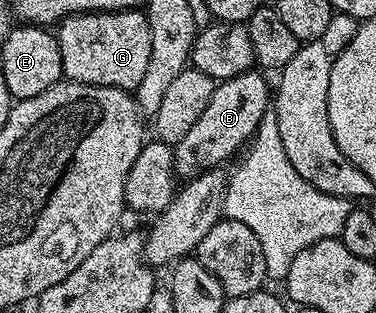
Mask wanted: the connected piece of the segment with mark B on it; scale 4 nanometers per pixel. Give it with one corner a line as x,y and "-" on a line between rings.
250,69
239,77
226,79
214,86
211,101
207,109
203,109
199,121
191,125
191,133
187,133
187,137
180,139
173,147
173,164
182,180
195,179
205,171
225,165
221,163
227,162
233,154
236,156
257,134
261,118
271,107
271,83
264,77
260,70

